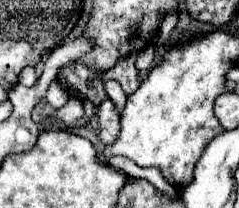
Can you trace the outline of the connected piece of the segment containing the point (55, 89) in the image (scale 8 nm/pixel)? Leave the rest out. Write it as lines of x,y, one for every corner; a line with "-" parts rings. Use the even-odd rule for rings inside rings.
53,80
51,86
49,86
49,90
47,90
47,100
49,100
49,104
53,108
61,108
69,100
69,96
67,96
65,88
57,80

